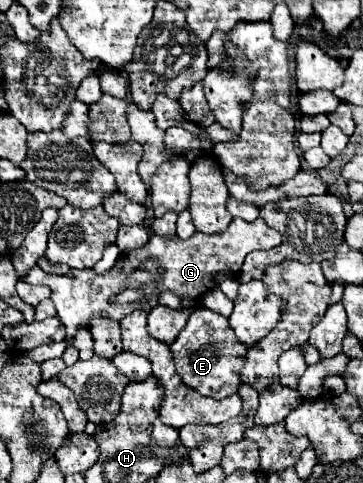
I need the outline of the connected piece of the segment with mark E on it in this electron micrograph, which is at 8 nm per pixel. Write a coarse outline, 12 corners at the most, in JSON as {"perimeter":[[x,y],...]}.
{"perimeter":[[197,308],[171,344],[181,380],[237,392],[247,346],[225,316]]}

